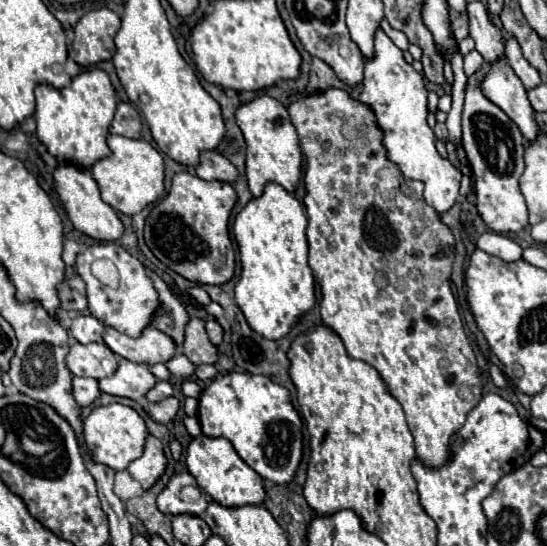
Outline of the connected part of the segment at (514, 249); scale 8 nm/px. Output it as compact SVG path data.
M486 232L478 238L476 246L484 252L488 252L490 256L498 256L504 262L512 262L512 260L520 260L522 258L522 248L520 244L516 244L512 238L504 236L504 234L496 234L496 232Z

